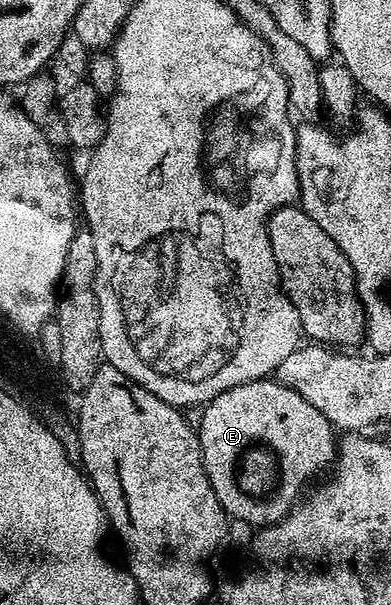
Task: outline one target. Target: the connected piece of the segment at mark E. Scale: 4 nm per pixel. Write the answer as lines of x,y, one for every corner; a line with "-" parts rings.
275,379
247,381
219,393
214,400
204,405
198,436
200,438
200,454
204,460
204,470
214,487
214,495
218,495
218,503
224,508
224,512
228,514
229,518
236,520
237,517
238,520
245,521
248,525
256,525
255,527
273,525
276,521
281,521
292,510
293,505
297,504
301,494
305,492
304,484
315,473
322,472
321,474
323,474
335,462
338,444
337,430
328,422
326,415
322,415
322,411
318,411
318,407
314,407
314,403
306,403
306,399
302,399
302,395
298,395
296,389
286,387
281,381

